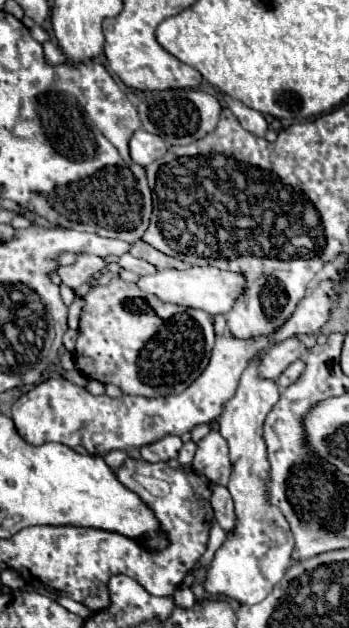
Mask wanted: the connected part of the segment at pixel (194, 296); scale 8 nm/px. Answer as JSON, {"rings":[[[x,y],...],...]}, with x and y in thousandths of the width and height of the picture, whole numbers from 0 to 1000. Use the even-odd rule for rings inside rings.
{"rings":[[[547,424],[536,430],[456,430],[438,439],[410,439],[393,452],[410,465],[444,468],[467,481],[570,490],[605,503],[622,503],[622,500],[650,500],[673,487],[679,471],[696,465],[702,439],[685,433],[628,430],[610,424],[587,424],[587,427]]]}

